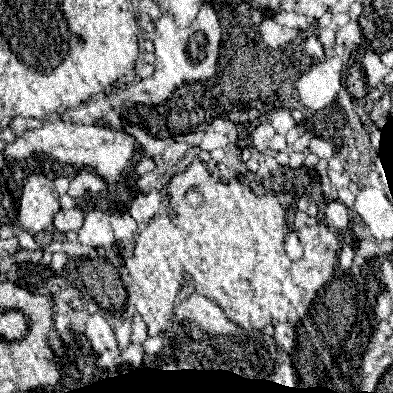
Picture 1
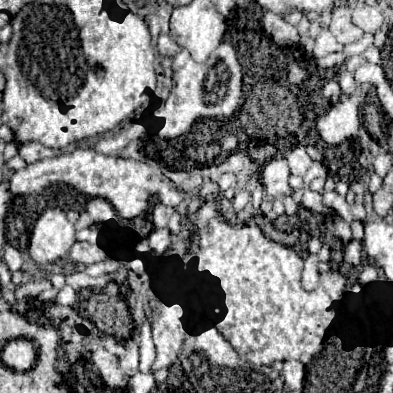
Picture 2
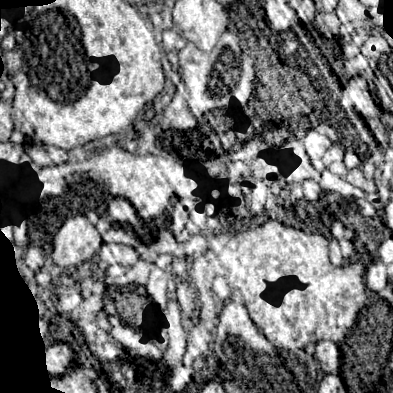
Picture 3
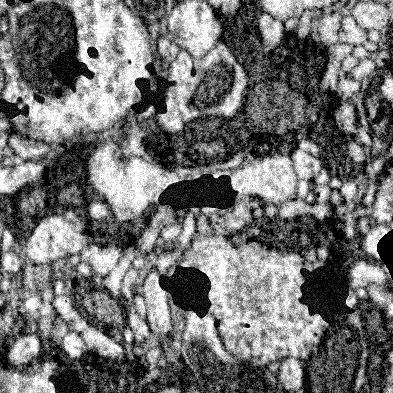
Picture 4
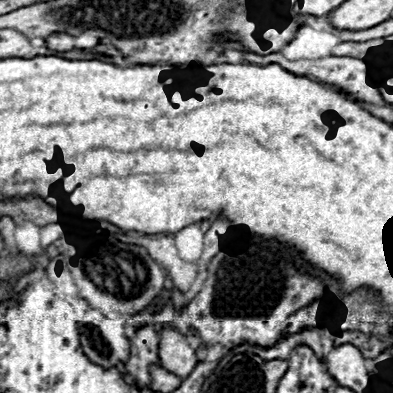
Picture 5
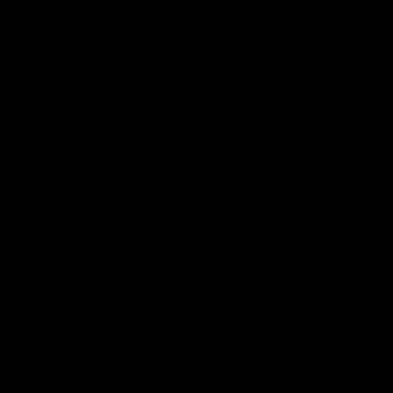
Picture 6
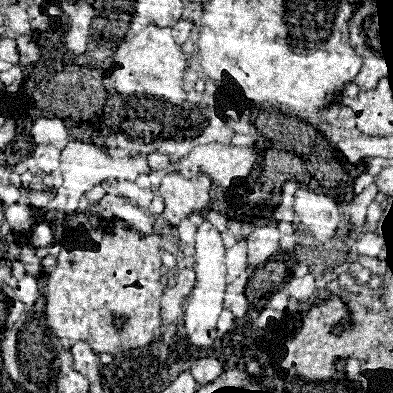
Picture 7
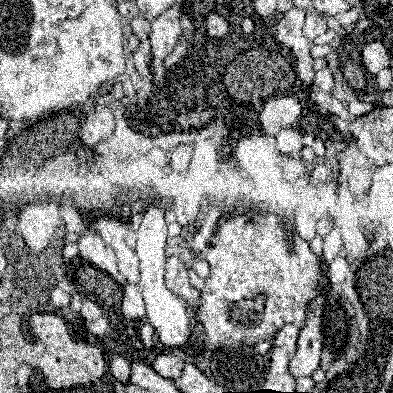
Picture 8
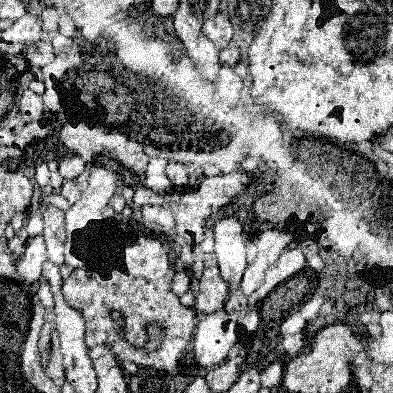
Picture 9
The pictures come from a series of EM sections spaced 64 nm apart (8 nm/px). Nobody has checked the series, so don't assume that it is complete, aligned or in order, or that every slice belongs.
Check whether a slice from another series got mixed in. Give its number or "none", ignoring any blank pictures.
5

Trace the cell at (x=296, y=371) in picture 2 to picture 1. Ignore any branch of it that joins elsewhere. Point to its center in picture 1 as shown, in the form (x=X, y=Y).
(x=285, y=335)

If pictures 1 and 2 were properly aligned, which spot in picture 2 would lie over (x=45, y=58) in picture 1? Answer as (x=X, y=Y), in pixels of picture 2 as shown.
(x=63, y=90)

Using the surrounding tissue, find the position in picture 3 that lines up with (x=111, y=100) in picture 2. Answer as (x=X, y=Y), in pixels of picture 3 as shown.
(x=122, y=99)

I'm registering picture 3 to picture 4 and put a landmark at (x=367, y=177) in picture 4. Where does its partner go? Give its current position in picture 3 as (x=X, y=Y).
(x=384, y=152)

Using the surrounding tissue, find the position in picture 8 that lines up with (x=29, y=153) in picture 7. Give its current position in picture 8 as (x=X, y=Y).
(x=305, y=132)

